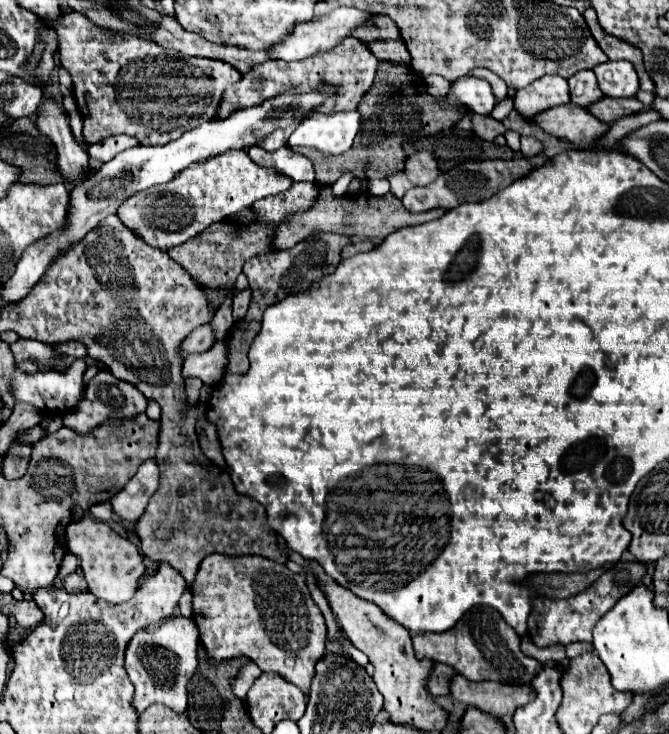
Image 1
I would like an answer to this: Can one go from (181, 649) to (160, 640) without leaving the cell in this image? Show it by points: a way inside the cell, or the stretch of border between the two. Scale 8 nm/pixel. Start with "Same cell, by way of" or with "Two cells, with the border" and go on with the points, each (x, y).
Same cell, by way of (173, 638)

